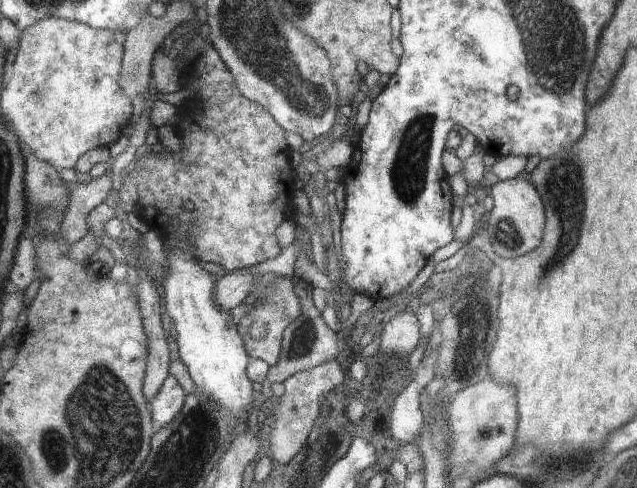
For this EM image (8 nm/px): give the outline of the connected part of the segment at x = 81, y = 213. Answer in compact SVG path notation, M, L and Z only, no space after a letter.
M104 175L93 182L70 183L71 206L64 217L66 225L62 224L61 238L64 238L70 245L84 239L92 232L89 225L90 214L102 203L106 202L110 191L114 188L114 181L108 187L108 179L112 177Z

